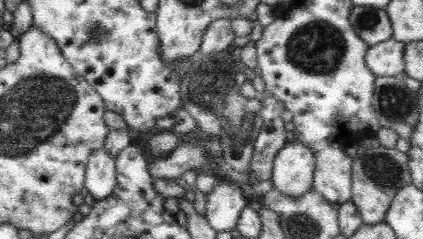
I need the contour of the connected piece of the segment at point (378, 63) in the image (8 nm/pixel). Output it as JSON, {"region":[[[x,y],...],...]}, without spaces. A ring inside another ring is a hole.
{"region":[[[388,39],[370,46],[365,56],[365,63],[377,77],[396,77],[404,74],[404,43]]]}

